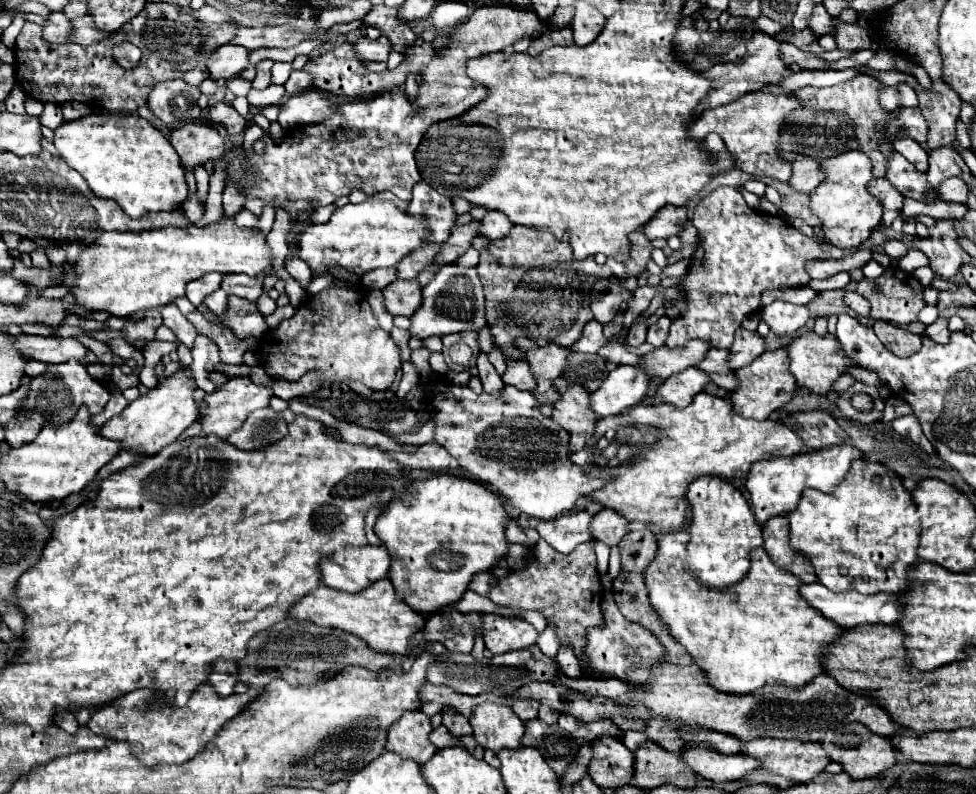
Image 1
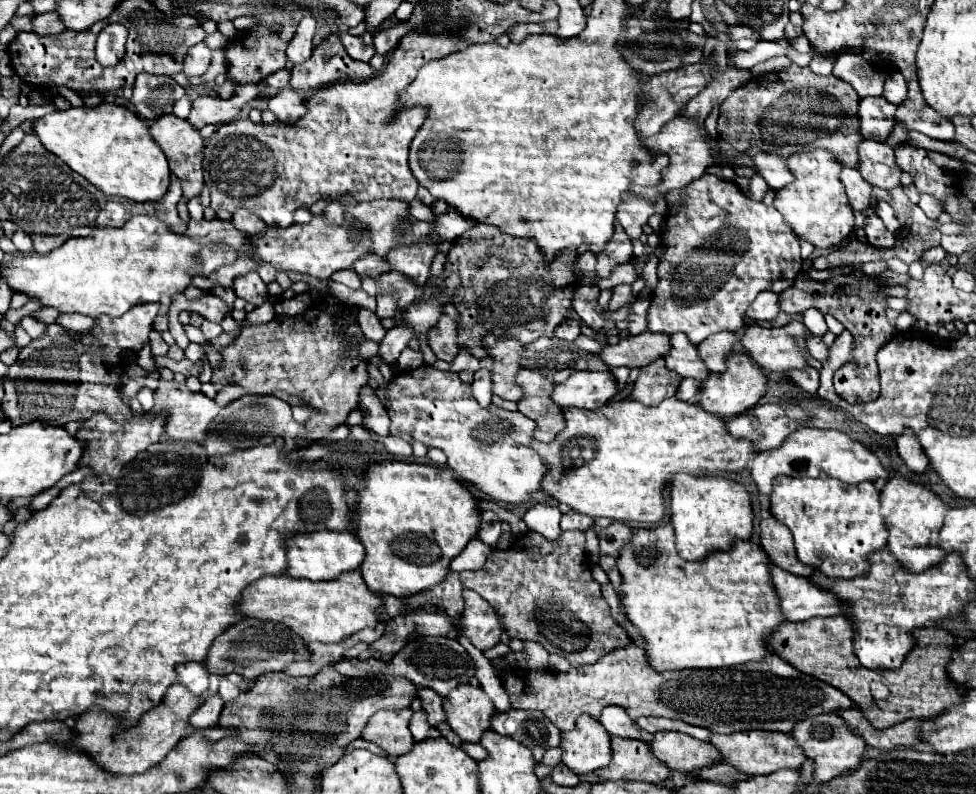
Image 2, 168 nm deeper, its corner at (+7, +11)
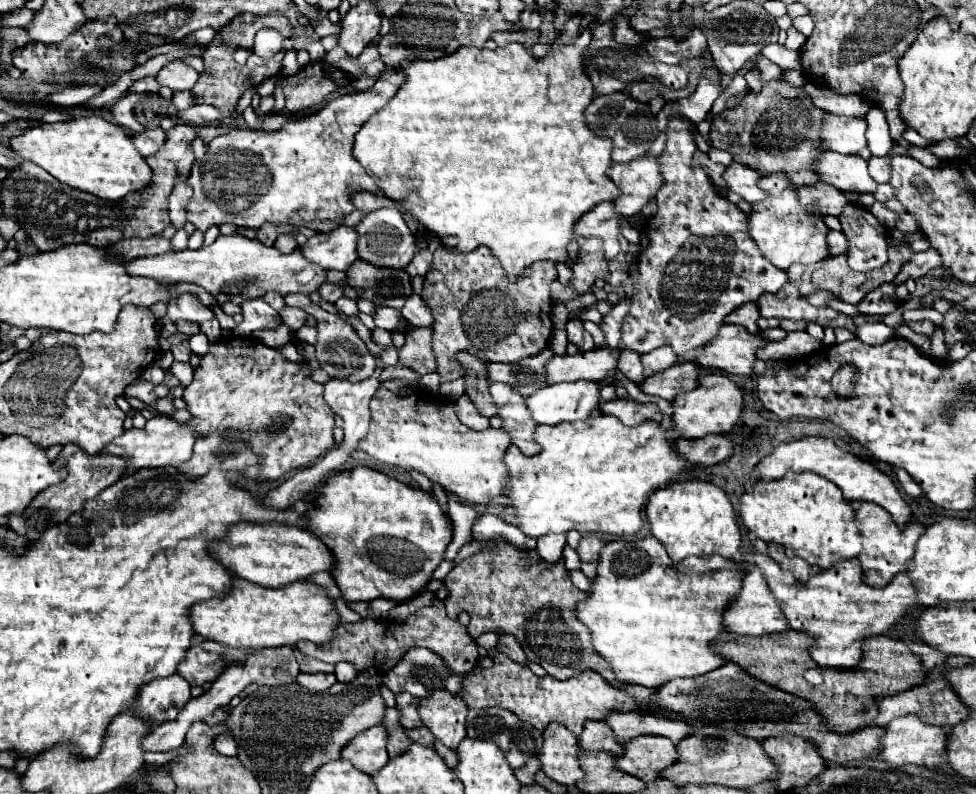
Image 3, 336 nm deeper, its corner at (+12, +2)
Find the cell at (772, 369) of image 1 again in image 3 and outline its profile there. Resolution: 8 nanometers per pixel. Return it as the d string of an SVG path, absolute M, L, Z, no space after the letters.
M705 374L699 378L699 388L675 396L673 408L673 422L683 438L727 434L743 412L743 390L725 374Z

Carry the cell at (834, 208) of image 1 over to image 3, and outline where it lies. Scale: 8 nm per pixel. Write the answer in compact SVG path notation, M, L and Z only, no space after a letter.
M763 176L759 186L769 192L769 196L761 202L753 204L749 216L749 236L757 242L761 254L781 270L787 270L791 264L815 264L819 260L829 258L827 234L831 232L825 224L825 218L817 208L801 208L797 200L797 188L789 184L783 176Z

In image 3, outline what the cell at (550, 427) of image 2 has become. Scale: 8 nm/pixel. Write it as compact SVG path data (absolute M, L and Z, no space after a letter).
M491 382L489 392L493 396L493 402L499 406L503 428L509 432L513 444L521 448L523 454L537 454L539 448L537 442L533 440L537 422L531 420L525 398L519 392L515 392L515 388L501 382Z

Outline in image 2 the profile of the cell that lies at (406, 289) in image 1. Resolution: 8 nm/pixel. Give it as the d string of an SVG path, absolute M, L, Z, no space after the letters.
M394 293L380 295L378 297L378 309L376 309L376 313L378 313L380 319L394 317L394 313L396 313L396 295Z

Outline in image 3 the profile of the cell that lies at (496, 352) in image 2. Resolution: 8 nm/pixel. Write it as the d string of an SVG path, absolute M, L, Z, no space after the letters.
M457 352L455 356L467 370L465 374L465 394L471 398L471 402L475 402L477 410L491 418L497 414L497 404L493 404L493 398L489 396L489 378L487 378L487 362L479 360L477 356L469 354L469 352Z

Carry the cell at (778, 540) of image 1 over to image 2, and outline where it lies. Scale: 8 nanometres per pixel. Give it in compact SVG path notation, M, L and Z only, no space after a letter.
M768 517L760 523L760 543L766 555L772 559L772 563L778 565L780 569L802 577L814 573L810 565L804 565L798 561L790 531L782 527L782 523L778 523L774 517Z

